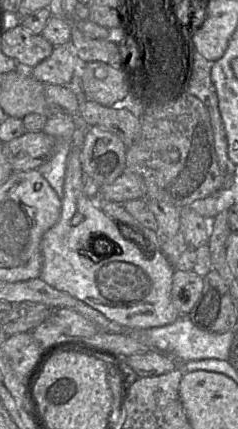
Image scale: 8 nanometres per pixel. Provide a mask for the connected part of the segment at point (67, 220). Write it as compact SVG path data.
M72 147L66 160L61 215L41 240L40 278L101 312L126 329L149 329L174 322L180 313L171 299L174 267L160 251L139 246L121 233L119 224L105 214L82 190L80 148Z

